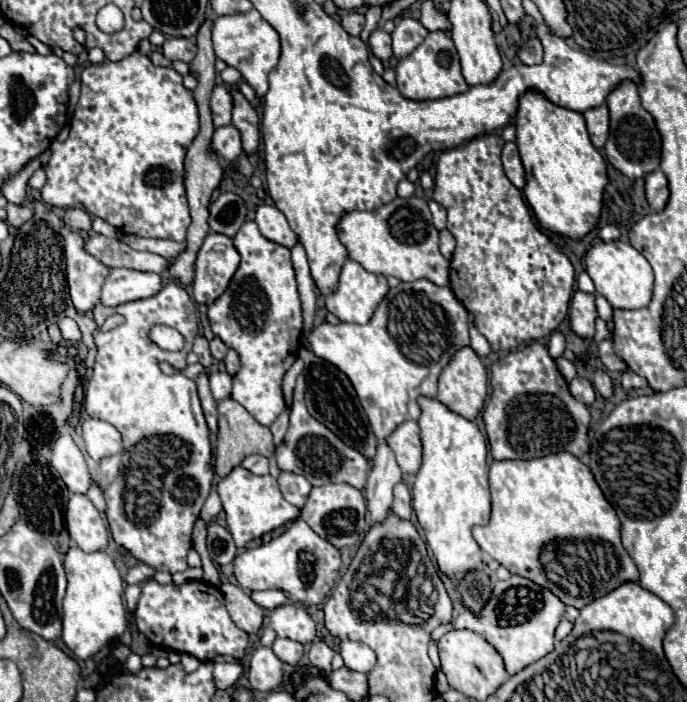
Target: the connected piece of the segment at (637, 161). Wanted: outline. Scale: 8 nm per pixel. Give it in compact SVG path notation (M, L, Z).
M622 81L620 85L616 85L608 93L606 105L610 109L610 137L604 145L608 161L630 179L640 179L640 177L646 177L648 173L656 171L660 167L662 137L656 129L652 115L640 103L636 83L634 81Z

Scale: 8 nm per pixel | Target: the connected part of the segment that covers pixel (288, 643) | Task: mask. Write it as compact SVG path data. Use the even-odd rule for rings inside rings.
M276 639L272 649L278 655L278 659L288 665L298 665L298 661L304 655L304 645L298 641L292 641L292 639Z

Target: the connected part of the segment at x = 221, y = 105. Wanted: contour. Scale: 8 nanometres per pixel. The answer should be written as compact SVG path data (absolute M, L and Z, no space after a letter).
M216 85L212 91L212 99L210 99L210 109L214 115L214 127L224 127L230 125L232 121L232 93L226 85Z

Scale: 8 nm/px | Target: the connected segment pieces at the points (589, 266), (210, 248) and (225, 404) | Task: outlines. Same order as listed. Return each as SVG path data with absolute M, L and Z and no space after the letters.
M626 241L598 243L586 255L586 271L596 285L596 293L604 295L614 309L642 309L652 301L654 273L644 255Z
M220 233L208 235L196 257L196 275L192 281L194 301L212 305L226 291L238 265L240 253L232 239Z
M222 399L218 401L218 427L220 427L220 439L216 445L216 459L214 459L214 471L218 477L226 477L240 461L252 453L264 455L268 459L274 459L274 441L270 427L260 425L238 401L234 399Z

